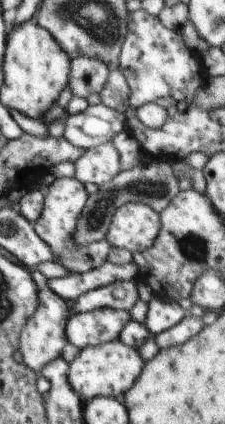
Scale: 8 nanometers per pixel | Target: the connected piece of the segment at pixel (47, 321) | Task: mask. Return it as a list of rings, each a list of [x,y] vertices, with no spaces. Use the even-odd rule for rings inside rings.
[[[34,271],[31,273],[35,286],[38,291],[39,307],[27,319],[25,327],[22,328],[19,335],[18,350],[23,355],[23,362],[27,367],[31,367],[39,376],[41,369],[62,355],[63,348],[67,345],[66,326],[71,315],[71,309],[67,307],[67,303],[56,295],[48,285],[48,280],[43,273]]]

